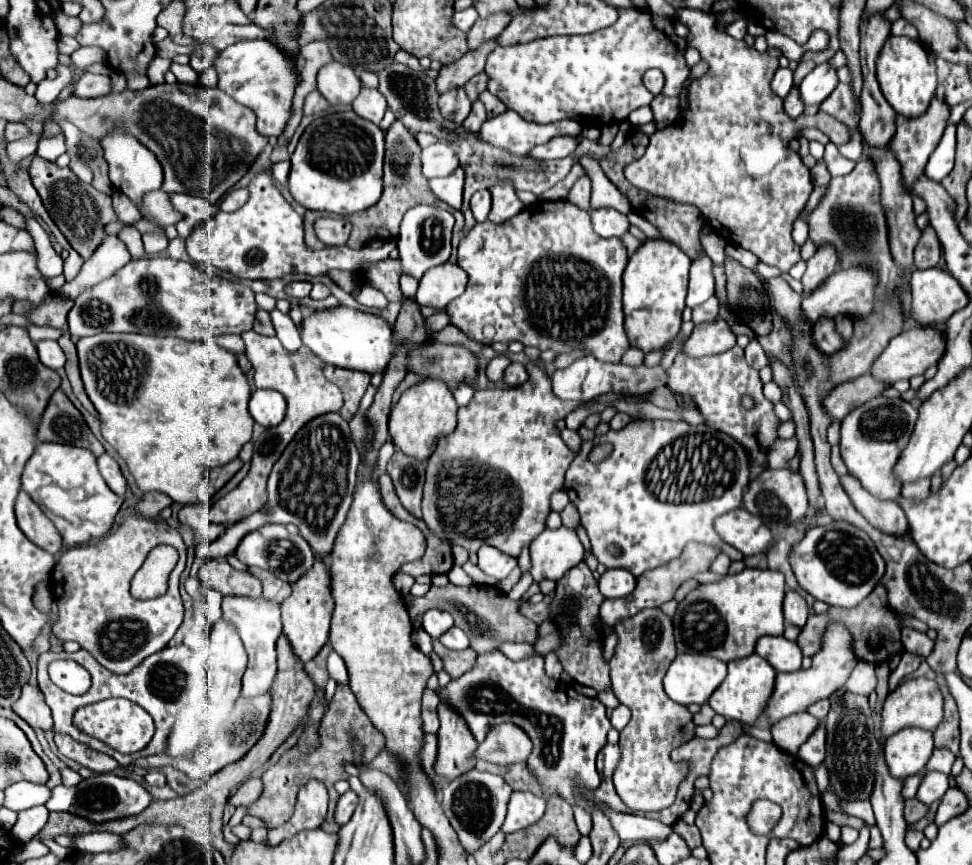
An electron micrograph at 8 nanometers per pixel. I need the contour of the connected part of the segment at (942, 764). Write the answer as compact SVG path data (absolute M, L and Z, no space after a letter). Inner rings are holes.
M933 749L933 757L931 761L927 761L927 771L939 771L949 775L953 761L955 761L955 755L949 749Z

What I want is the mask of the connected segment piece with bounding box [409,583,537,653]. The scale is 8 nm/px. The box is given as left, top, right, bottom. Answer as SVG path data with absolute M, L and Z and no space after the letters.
M451 583L445 587L431 585L431 591L427 593L427 597L413 601L413 605L409 607L409 617L415 625L415 629L419 629L421 617L427 609L445 609L453 615L455 625L469 635L471 649L475 649L477 653L491 653L491 651L497 651L499 645L505 641L535 643L537 625L519 613L521 603L523 603L523 599L509 601L501 589L491 587L491 585L469 585L469 587L457 587Z

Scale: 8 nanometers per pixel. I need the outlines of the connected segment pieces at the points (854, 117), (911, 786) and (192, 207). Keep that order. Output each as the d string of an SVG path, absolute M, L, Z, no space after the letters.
M839 83L831 93L831 97L827 97L827 101L823 101L819 109L833 115L847 127L857 127L861 109L855 109L855 105L859 105L859 101L855 101L855 93L851 93L851 87Z
M914 775L904 780L902 795L904 799L914 798L922 780L922 775Z
M185 193L171 195L171 203L183 215L183 219L177 223L177 231L181 237L189 237L195 227L199 227L219 211L219 205L209 203L205 197L193 197Z

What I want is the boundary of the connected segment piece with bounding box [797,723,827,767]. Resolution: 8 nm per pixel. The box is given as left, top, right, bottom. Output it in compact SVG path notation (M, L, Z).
M821 723L812 733L811 737L799 747L797 757L803 763L811 765L811 767L821 765L823 757L825 757L825 735L827 735L827 729L825 729L825 723Z

